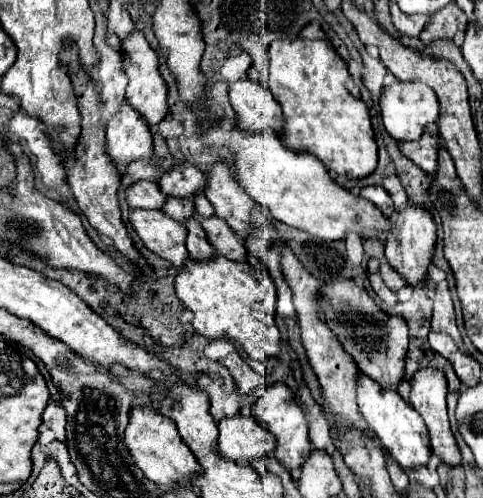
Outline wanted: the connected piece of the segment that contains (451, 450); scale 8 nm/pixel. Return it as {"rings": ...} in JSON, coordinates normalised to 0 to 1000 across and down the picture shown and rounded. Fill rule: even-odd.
{"rings":[[[874,737],[865,741],[853,761],[849,761],[849,813],[870,829],[870,837],[878,841],[882,857],[886,857],[886,869],[890,869],[890,894],[894,894],[894,906],[903,914],[911,914],[911,922],[928,934],[952,934],[957,922],[952,922],[952,906],[948,906],[948,894],[944,894],[944,882],[932,865],[932,853],[928,853],[928,829],[923,829],[923,757],[919,757],[919,745],[915,741],[903,741],[903,737]]]}

